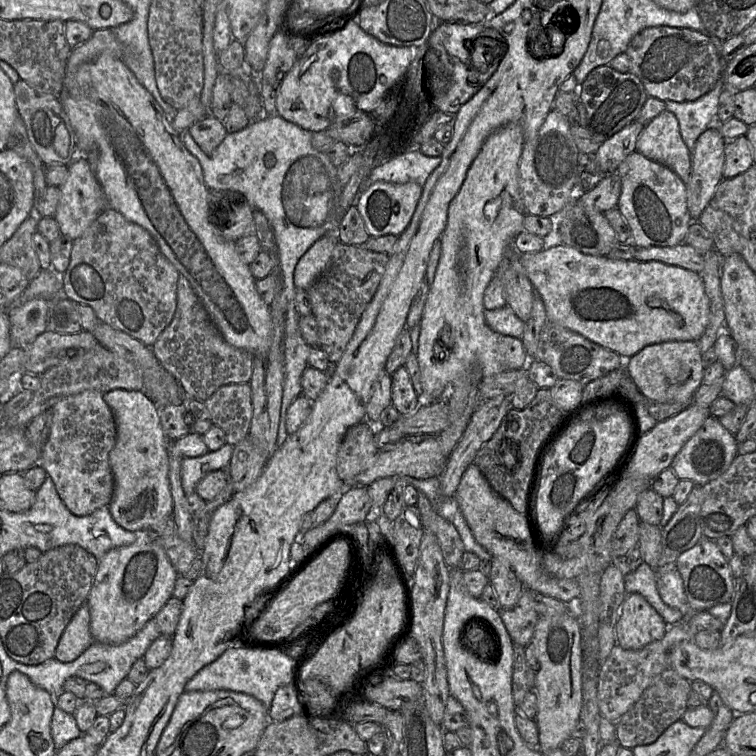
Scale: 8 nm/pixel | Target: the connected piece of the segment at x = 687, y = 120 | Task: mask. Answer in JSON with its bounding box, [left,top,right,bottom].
[666,77,724,154]

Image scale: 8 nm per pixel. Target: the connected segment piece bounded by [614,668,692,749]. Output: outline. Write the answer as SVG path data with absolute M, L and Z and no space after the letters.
M672 668L664 670L642 693L637 702L617 722L614 722L620 746L633 749L636 746L655 742L670 725L680 720L687 711L689 708L687 699L691 690L690 681L680 676Z

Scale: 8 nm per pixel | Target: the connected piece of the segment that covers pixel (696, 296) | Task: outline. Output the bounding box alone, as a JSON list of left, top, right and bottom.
[520,243,710,360]

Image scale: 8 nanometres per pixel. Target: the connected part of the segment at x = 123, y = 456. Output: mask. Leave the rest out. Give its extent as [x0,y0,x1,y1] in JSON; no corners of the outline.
[103,389,172,532]

